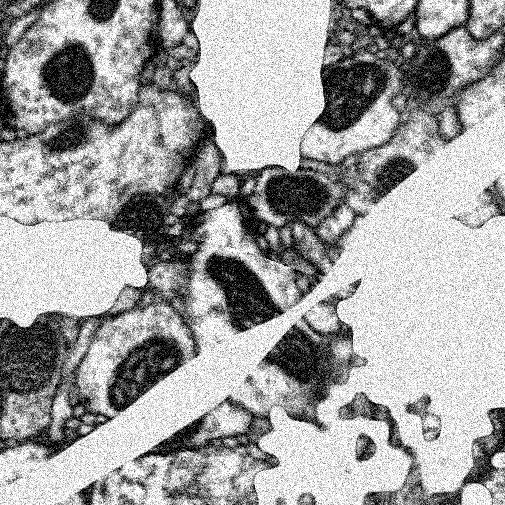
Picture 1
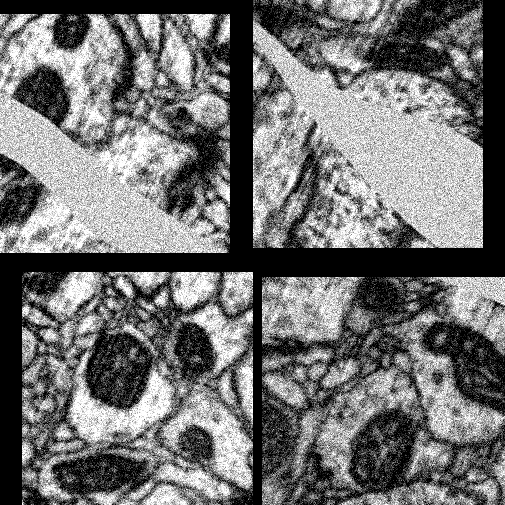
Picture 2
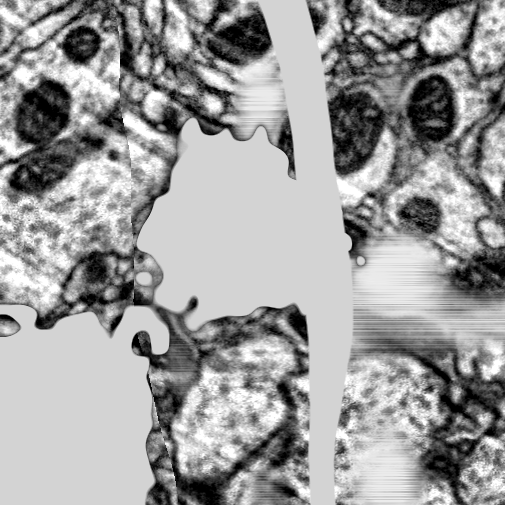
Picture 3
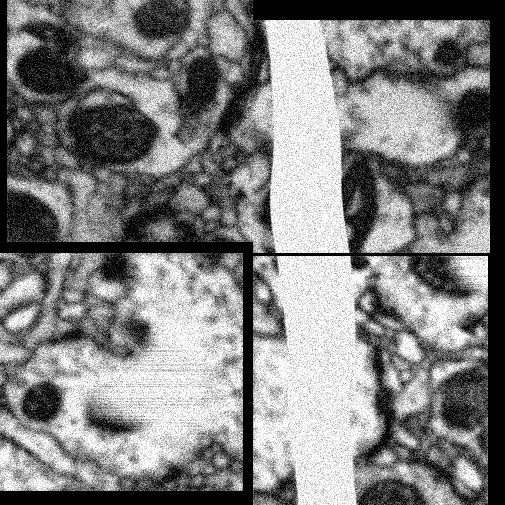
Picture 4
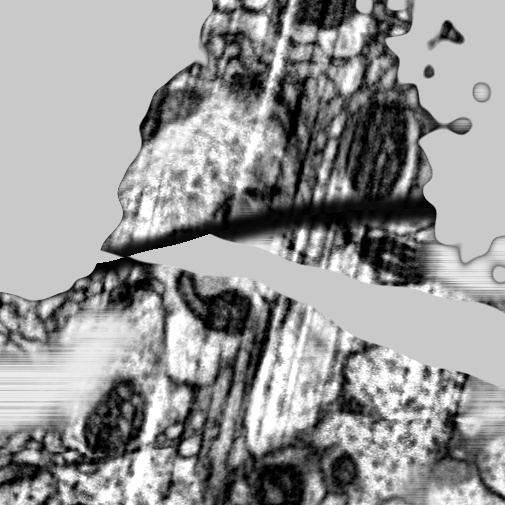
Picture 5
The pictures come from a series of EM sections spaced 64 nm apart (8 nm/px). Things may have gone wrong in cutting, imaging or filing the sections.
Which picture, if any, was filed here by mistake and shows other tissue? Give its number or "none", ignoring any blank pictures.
none

